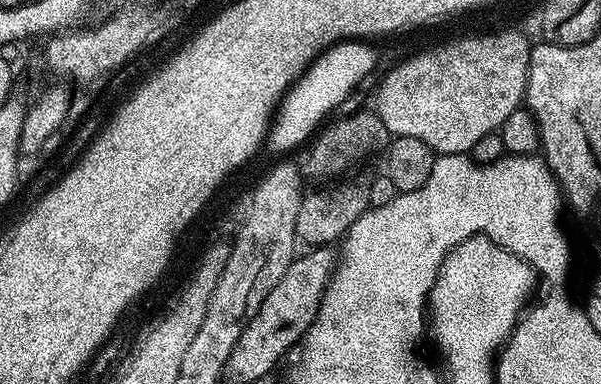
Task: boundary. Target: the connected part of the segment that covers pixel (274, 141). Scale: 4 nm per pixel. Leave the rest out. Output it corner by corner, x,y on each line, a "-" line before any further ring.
343,39
325,49
283,96
266,133
266,150
277,155
285,153
279,156
287,155
287,152
310,140
329,117
329,111
337,108
376,67
377,51
371,45
374,44
363,39

